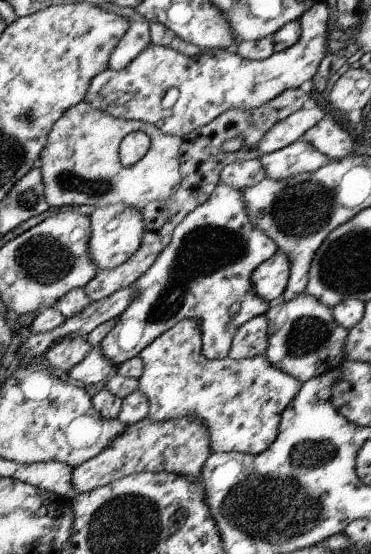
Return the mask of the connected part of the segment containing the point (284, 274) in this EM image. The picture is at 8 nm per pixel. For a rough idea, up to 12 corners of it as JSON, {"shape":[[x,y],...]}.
{"shape":[[277,252],[255,271],[255,289],[274,304],[291,281],[291,255]]}

